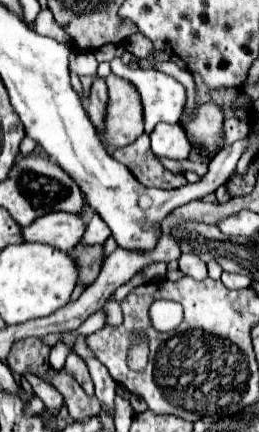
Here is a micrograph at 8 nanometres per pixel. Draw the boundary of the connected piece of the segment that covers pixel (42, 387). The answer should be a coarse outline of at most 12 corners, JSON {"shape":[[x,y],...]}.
{"shape":[[24,374],[46,410],[62,406],[62,394],[34,374]]}

